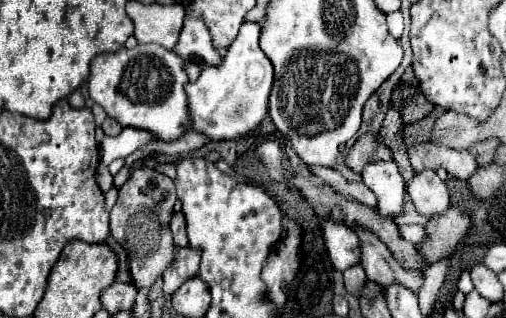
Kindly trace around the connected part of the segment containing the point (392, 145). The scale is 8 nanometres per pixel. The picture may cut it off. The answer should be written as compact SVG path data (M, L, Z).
M389 108L387 118L385 118L385 124L383 124L381 130L379 130L379 138L381 138L381 142L383 142L385 146L389 146L389 150L393 152L393 160L395 160L395 164L399 166L399 172L401 172L401 176L405 178L405 188L407 188L407 182L409 182L409 178L413 178L415 172L413 172L411 164L409 164L407 146L405 146L405 142L403 142L401 132L403 132L403 122L401 122L397 110L395 110L395 108Z

